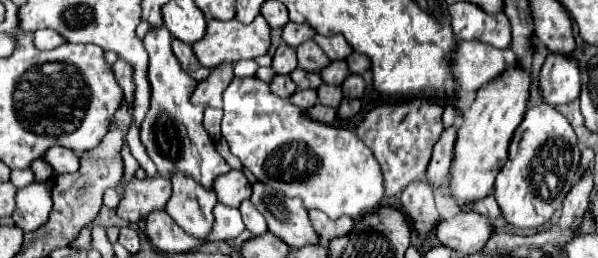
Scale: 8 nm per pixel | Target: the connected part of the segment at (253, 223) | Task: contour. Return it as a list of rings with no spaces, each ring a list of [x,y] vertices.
[[[244,200],[242,204],[240,204],[240,214],[242,214],[242,218],[244,218],[244,224],[246,224],[246,230],[250,230],[254,236],[260,236],[260,234],[264,234],[266,230],[268,230],[268,226],[266,226],[266,220],[264,220],[264,216],[252,206],[252,202],[250,200]]]

